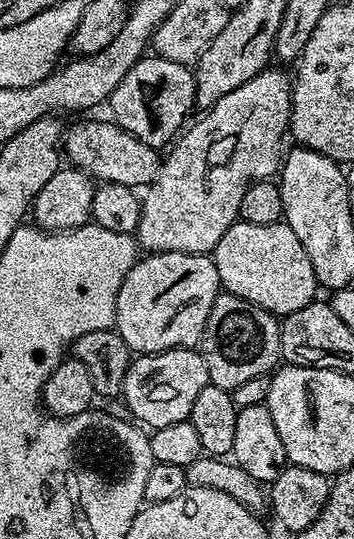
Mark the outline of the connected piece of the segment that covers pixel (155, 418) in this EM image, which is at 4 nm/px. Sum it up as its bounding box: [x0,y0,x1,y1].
[120,349,210,430]

